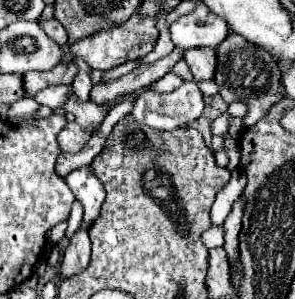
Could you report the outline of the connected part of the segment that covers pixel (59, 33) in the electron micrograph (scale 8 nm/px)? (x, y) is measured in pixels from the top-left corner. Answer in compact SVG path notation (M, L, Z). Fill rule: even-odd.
M46 19L46 21L38 21L38 25L48 33L48 37L52 37L58 45L66 45L68 43L68 33L66 33L66 29L60 25L60 21L58 19Z

